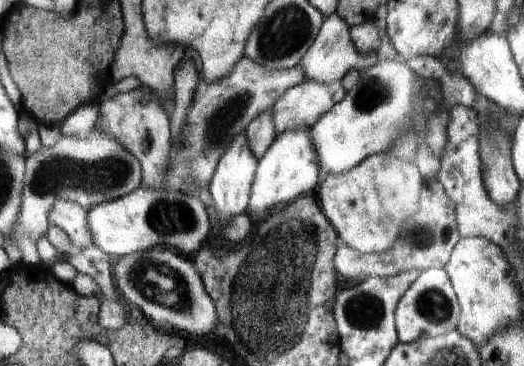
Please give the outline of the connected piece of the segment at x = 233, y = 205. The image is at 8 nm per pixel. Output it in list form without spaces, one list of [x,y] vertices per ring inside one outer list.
[[[246,131],[240,134],[230,148],[223,154],[219,164],[218,170],[211,178],[209,191],[211,192],[215,207],[219,212],[219,219],[229,219],[232,215],[239,215],[248,212],[249,198],[251,195],[251,186],[257,171],[258,159],[252,153],[249,145]]]

